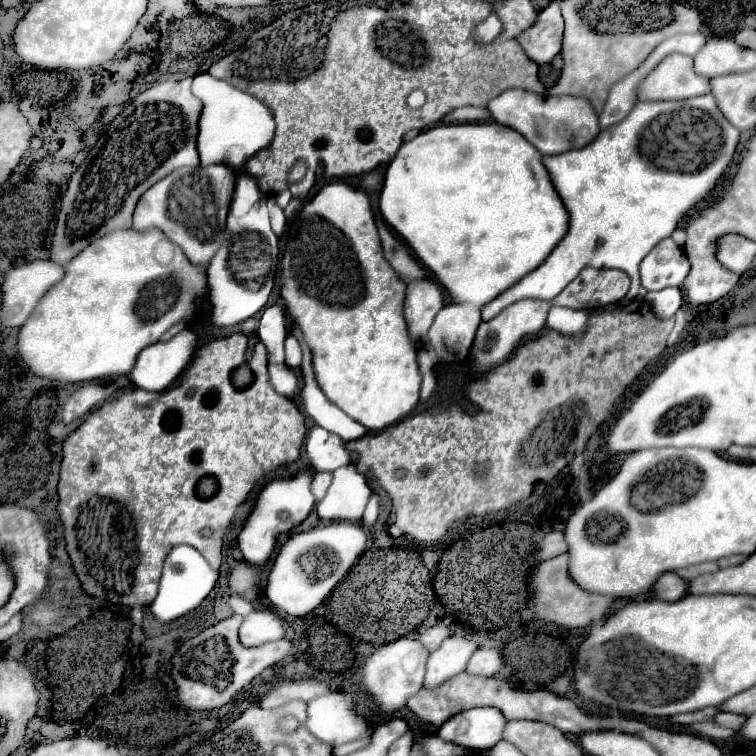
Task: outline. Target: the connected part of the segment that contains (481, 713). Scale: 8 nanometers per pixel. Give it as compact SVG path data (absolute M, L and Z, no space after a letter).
M471 708L451 716L441 728L439 736L471 750L487 750L503 740L505 716L497 708Z

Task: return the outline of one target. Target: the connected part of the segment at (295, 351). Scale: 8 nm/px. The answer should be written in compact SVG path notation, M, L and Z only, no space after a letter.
M297 338L287 340L287 344L285 344L285 364L287 366L299 366L301 364L301 346L299 346Z

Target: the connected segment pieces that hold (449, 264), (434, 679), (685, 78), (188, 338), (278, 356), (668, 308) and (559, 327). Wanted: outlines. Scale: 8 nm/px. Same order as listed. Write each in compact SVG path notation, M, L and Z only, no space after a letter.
M483 122L483 124L441 124L429 130L423 130L419 136L415 136L413 140L405 142L397 156L393 158L393 162L387 168L385 174L385 184L383 184L383 192L381 192L381 200L379 200L381 212L385 216L385 220L409 242L409 246L415 250L415 254L419 256L419 260L433 270L433 274L437 276L437 280L445 286L445 290L449 292L451 302L445 306L445 310L440 310L431 327L427 340L433 346L433 350L437 352L437 356L443 362L463 362L469 354L469 346L475 338L475 332L481 324L481 310L485 304L489 304L491 300L495 300L501 292L509 290L513 284L517 284L523 276L527 276L529 272L533 272L537 266L543 264L543 260L551 254L551 250L565 238L567 234L567 210L551 182L551 176L543 164L543 156L541 152L537 152L537 148L533 148L533 144L529 144L529 140L525 140L519 132L513 132L513 128L505 128L497 122Z
M449 636L435 652L431 652L427 660L425 686L435 688L437 684L449 680L451 676L463 672L477 648L479 644L465 636Z
M671 54L641 82L639 100L685 100L709 92L709 78L693 72L693 58Z
M193 330L179 332L173 340L151 344L137 356L129 380L147 392L161 392L173 384L173 380L187 368L197 350L199 336Z
M279 304L267 306L259 320L259 338L267 346L269 362L283 362L283 340L287 338L285 310Z
M663 288L657 292L647 292L645 300L657 318L671 318L683 304L683 294L679 288Z
M549 308L547 326L563 336L569 338L581 338L587 330L589 314L585 310L571 310L571 308Z

